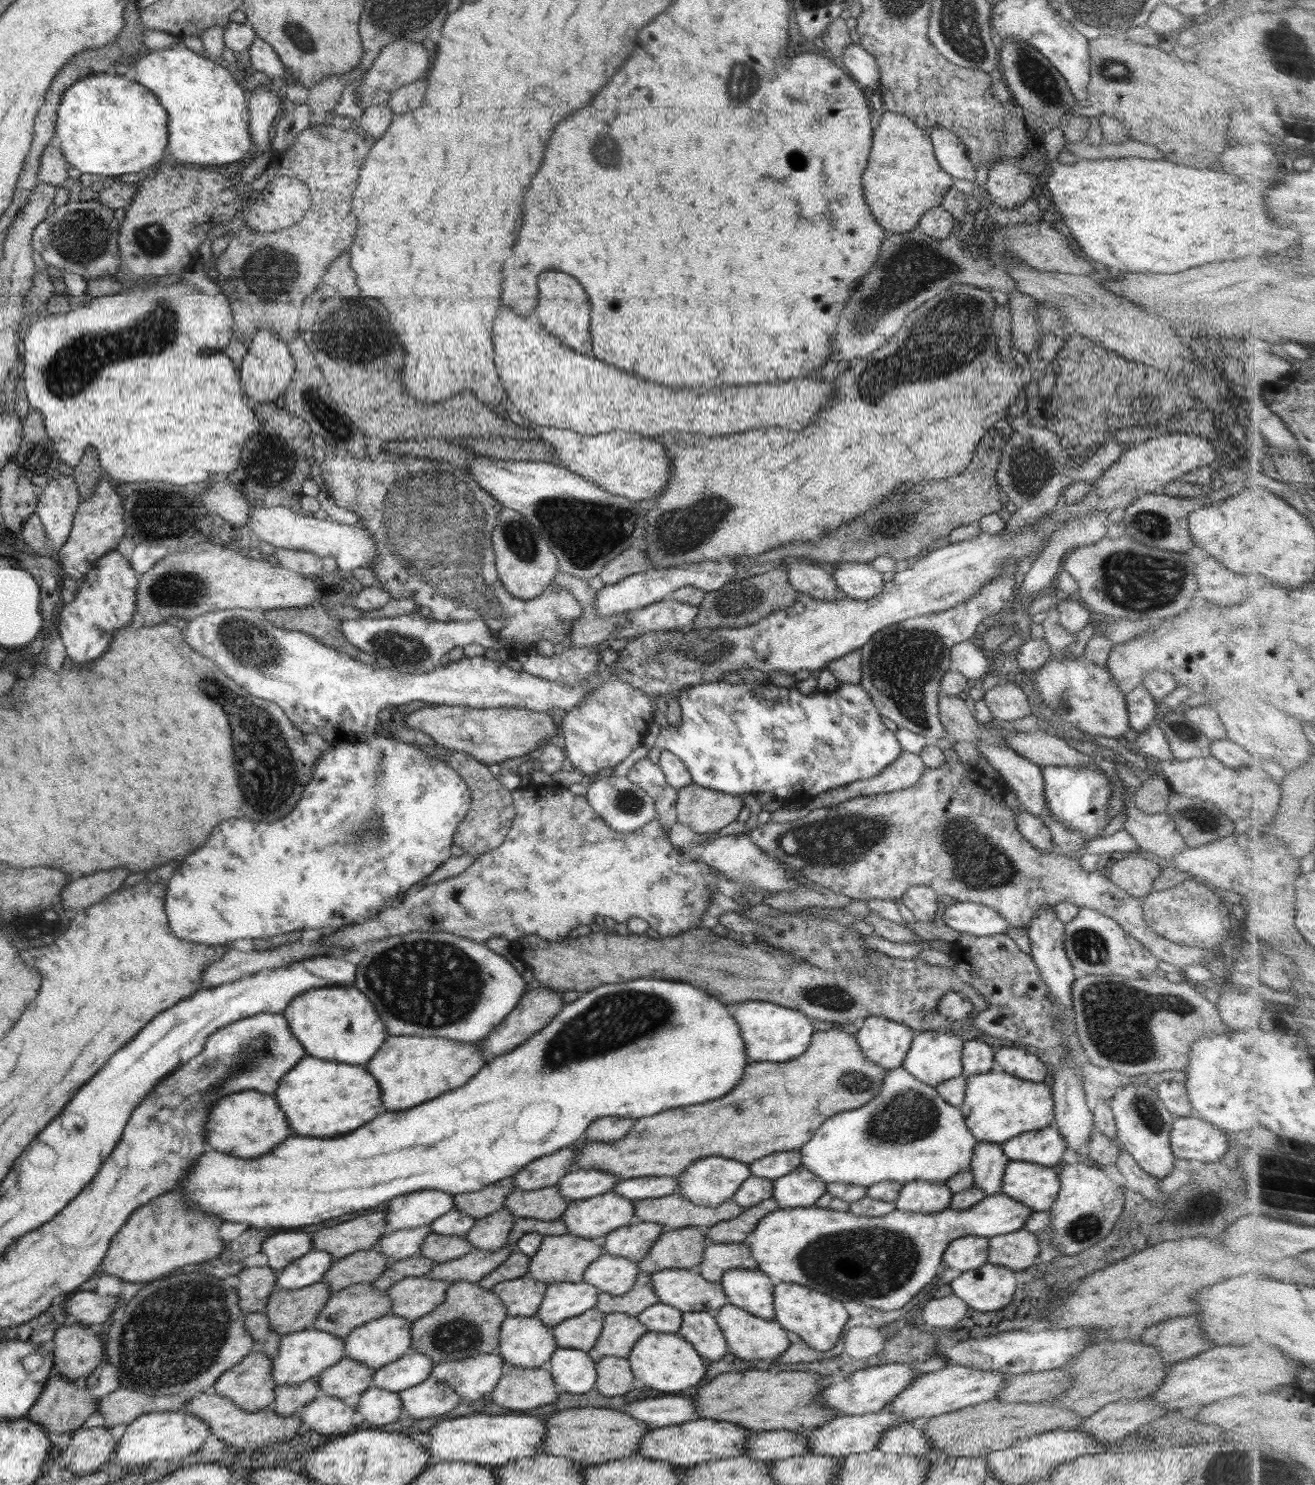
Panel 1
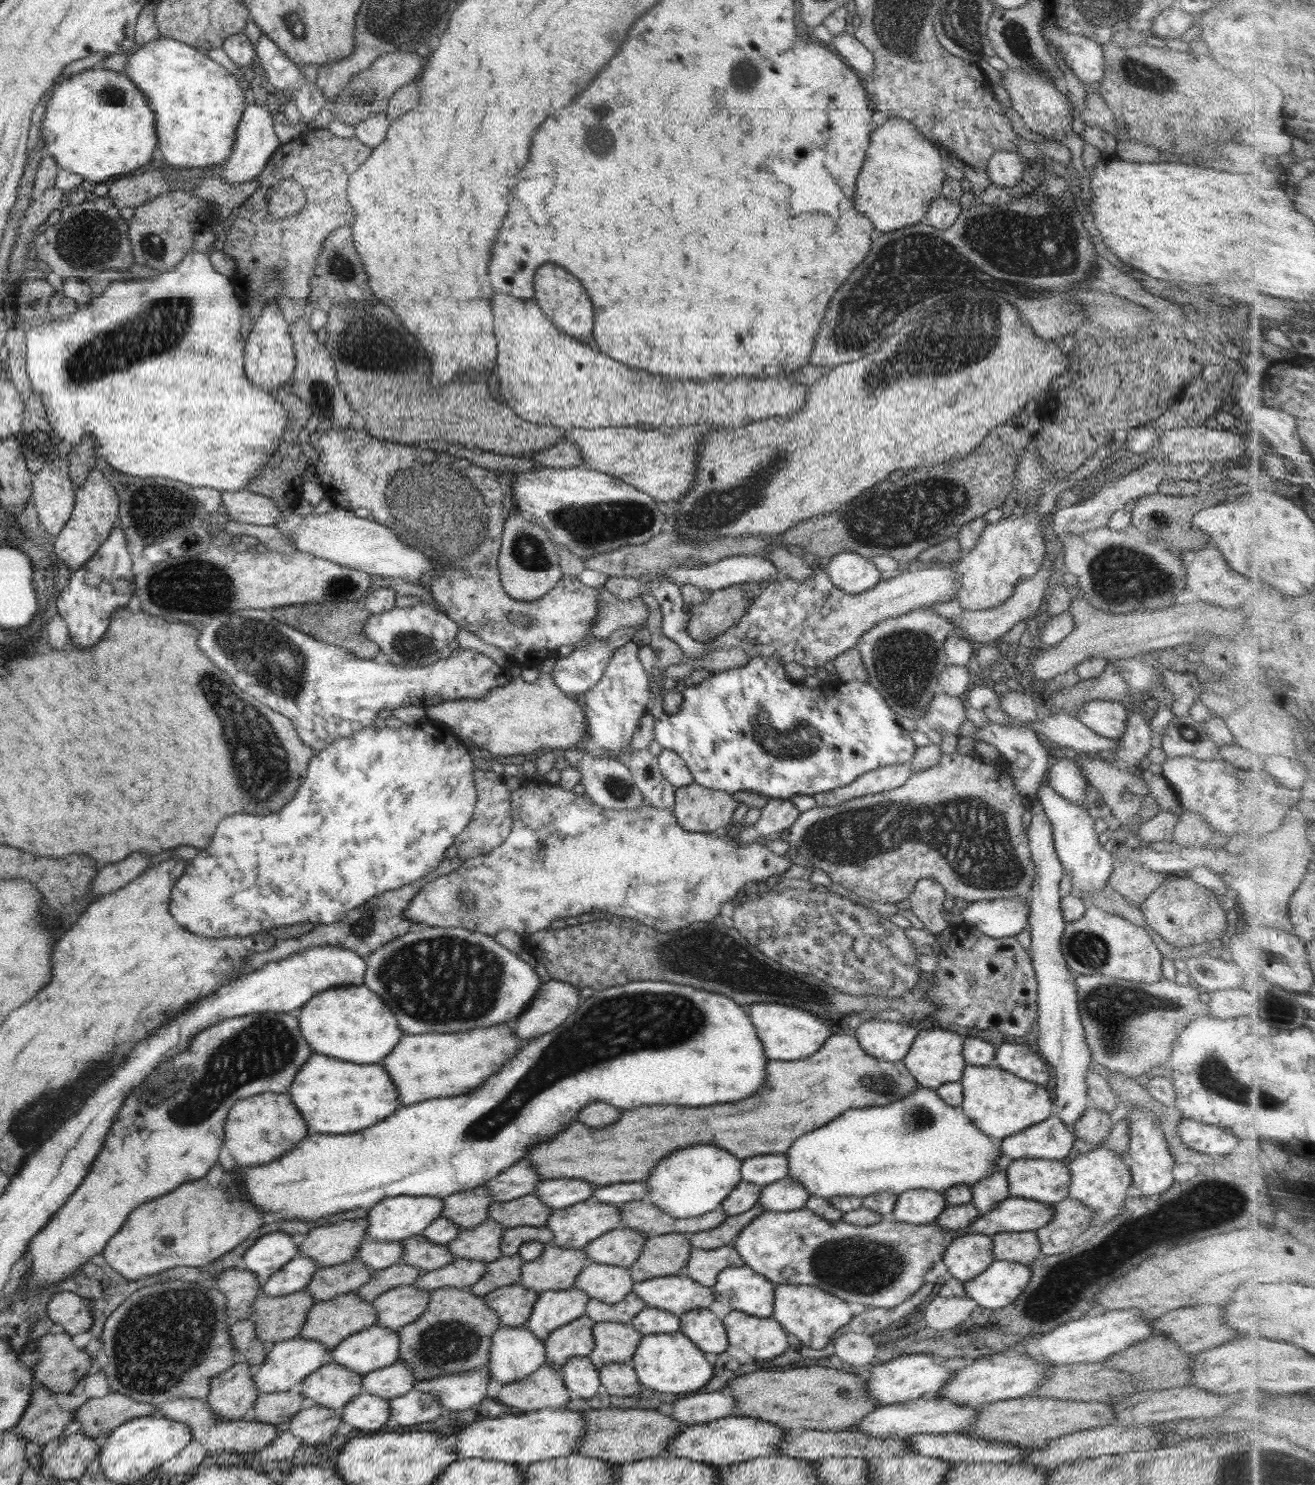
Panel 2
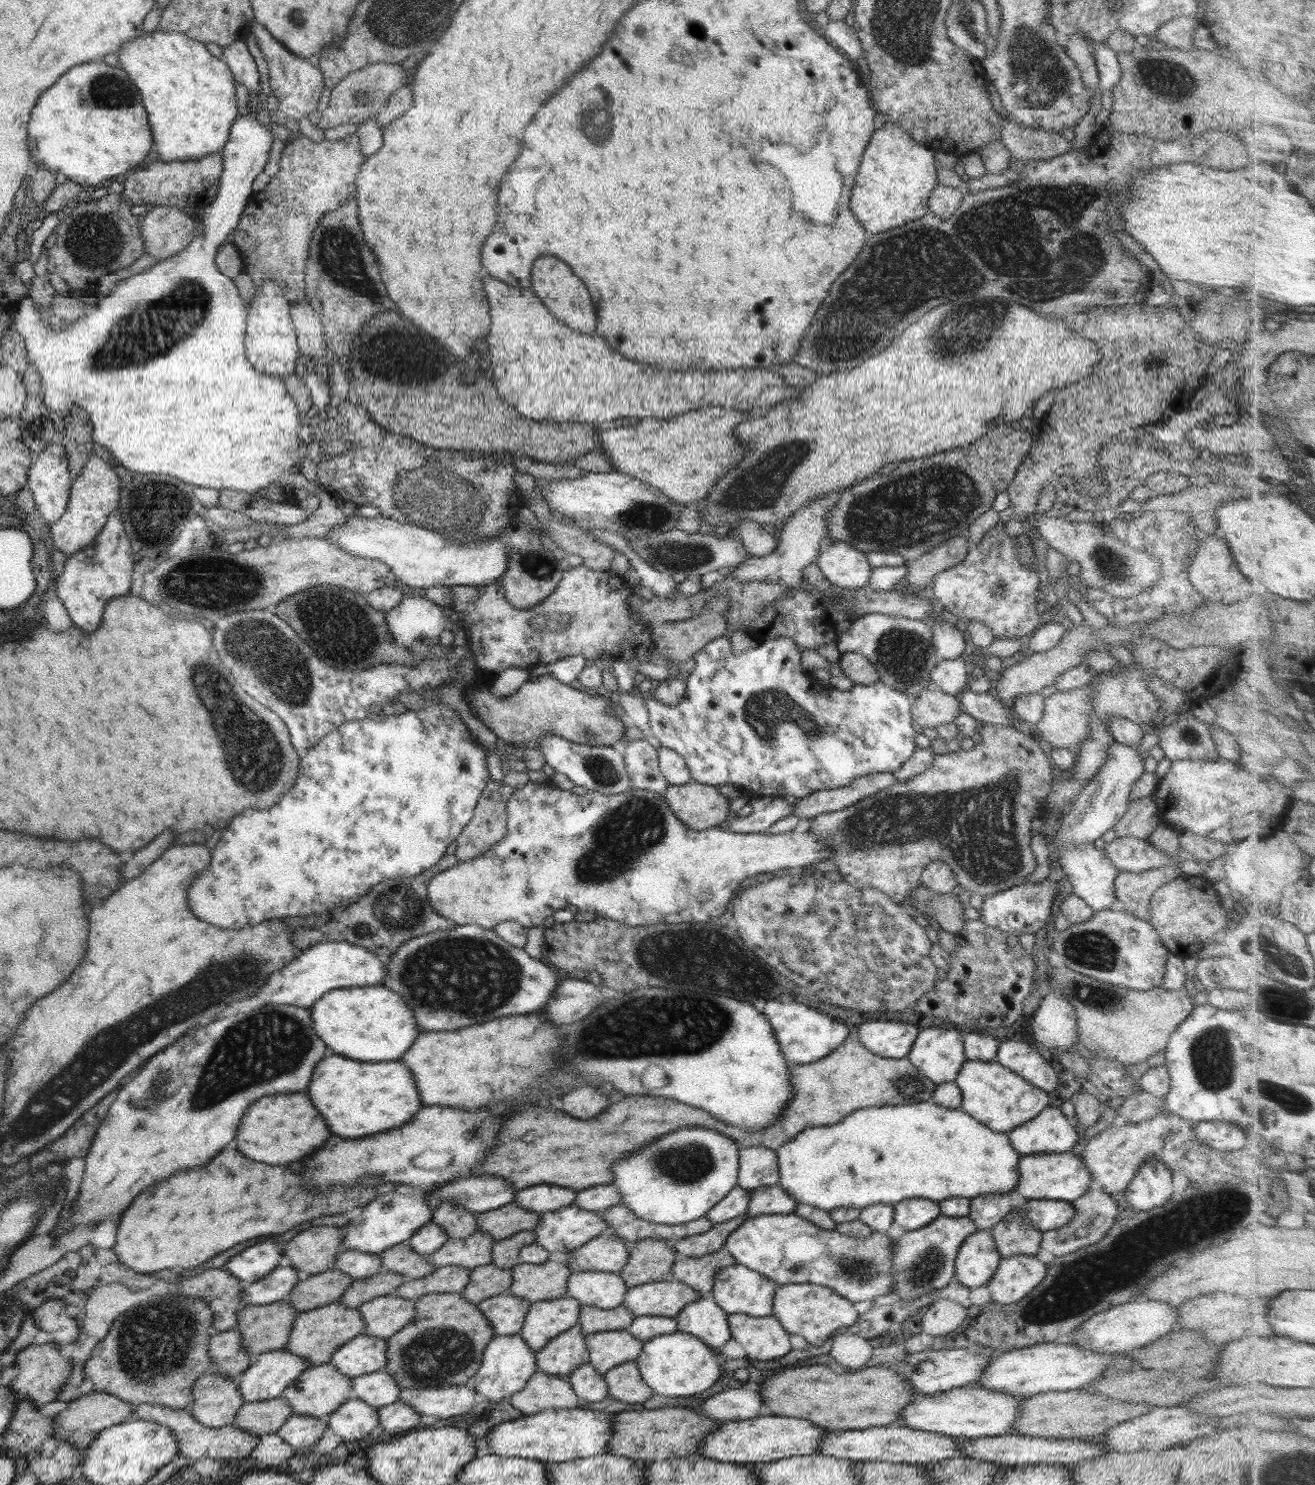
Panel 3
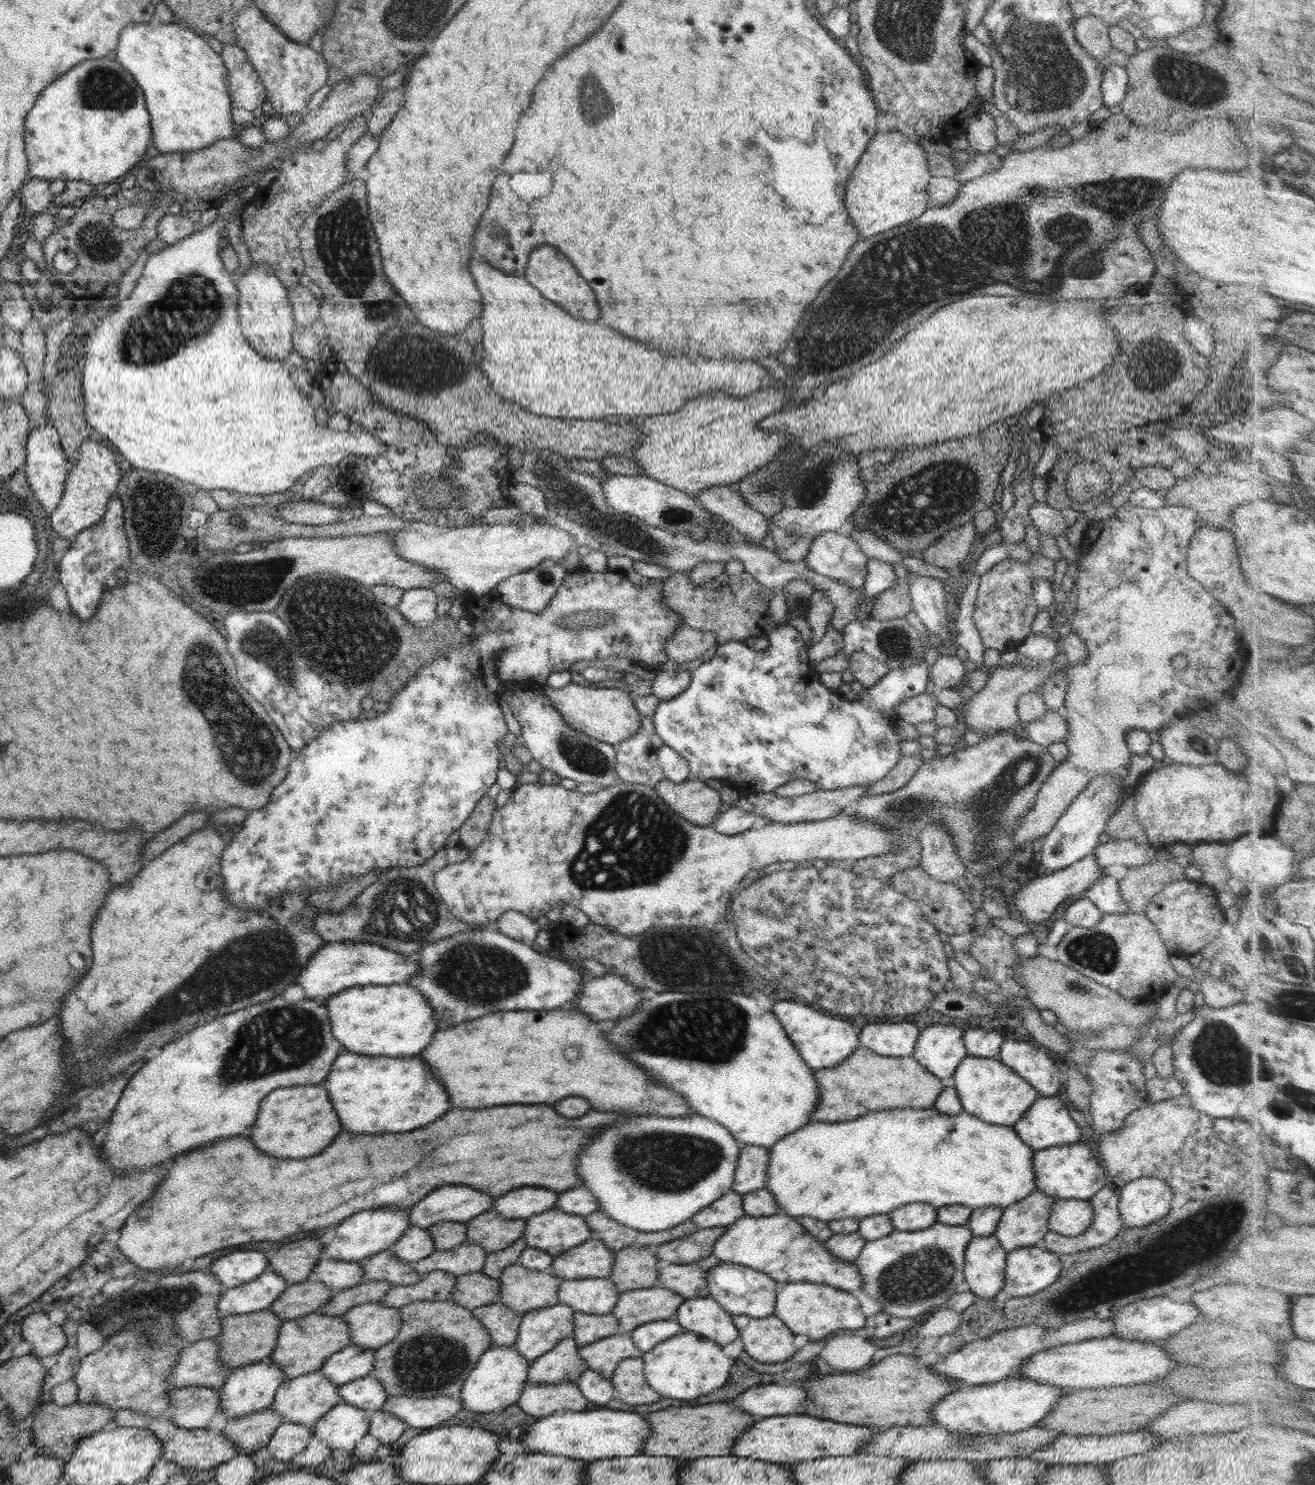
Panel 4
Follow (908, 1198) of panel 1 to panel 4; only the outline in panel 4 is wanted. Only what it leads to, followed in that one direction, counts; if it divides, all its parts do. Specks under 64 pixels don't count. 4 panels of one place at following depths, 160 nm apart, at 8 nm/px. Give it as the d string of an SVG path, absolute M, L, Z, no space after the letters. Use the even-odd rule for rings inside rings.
M910 1203L900 1205L890 1215L897 1231L924 1230L937 1221L937 1208L924 1203Z

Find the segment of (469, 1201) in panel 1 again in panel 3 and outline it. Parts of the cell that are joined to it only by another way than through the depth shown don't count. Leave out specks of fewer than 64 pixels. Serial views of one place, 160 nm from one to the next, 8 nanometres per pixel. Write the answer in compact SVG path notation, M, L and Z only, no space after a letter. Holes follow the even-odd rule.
M454 1201L441 1202L433 1210L432 1221L445 1230L449 1239L463 1239L478 1230L475 1214Z

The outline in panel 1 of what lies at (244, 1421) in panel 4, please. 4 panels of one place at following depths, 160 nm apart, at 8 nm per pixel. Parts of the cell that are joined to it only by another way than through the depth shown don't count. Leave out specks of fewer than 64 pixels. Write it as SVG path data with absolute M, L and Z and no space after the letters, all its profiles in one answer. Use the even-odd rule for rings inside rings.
M316 1378L296 1386L282 1385L275 1389L275 1401L271 1405L278 1415L289 1417L302 1410L319 1395L320 1386Z

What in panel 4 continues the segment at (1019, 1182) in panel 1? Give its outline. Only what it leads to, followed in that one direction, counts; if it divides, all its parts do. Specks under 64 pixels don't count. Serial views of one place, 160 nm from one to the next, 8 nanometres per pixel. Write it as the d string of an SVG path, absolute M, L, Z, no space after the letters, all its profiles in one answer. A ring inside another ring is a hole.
M1080 1141L1035 1151L1033 1167L1036 1175L1035 1188L1058 1199L1089 1200L1106 1186L1106 1174L1098 1162L1096 1152Z

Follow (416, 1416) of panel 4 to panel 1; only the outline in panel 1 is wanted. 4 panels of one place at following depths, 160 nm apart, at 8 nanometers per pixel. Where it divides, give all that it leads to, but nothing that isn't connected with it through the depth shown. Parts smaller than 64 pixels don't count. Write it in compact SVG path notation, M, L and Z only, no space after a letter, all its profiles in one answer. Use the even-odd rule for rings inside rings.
M482 1354L460 1360L443 1362L434 1365L430 1378L436 1378L440 1384L448 1384L461 1398L461 1402L472 1404L482 1402L482 1397L488 1392L494 1391L503 1374L503 1367L507 1364L500 1354Z

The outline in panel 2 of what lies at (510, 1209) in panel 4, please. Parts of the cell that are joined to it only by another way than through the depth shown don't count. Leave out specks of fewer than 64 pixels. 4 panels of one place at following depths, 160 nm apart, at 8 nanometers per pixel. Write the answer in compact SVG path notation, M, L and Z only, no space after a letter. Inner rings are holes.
M557 1178L537 1182L534 1194L552 1210L588 1200L596 1186L582 1179Z

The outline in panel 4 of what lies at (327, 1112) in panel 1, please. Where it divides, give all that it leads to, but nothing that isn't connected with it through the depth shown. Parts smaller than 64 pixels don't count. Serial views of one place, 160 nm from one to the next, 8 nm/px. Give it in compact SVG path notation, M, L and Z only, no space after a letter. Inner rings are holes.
M340 1053L331 1064L330 1074L324 1080L324 1088L332 1098L332 1106L340 1118L340 1124L348 1132L358 1134L408 1133L434 1122L450 1110L448 1094L436 1080L429 1065L419 1055L408 1057L376 1057L366 1054Z

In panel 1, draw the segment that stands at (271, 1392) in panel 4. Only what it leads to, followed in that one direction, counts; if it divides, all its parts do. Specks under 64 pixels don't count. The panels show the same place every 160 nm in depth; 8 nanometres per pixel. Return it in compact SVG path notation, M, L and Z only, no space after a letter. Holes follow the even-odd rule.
M309 1327L294 1333L281 1335L278 1355L273 1360L272 1378L276 1386L296 1386L308 1380L318 1378L329 1366L342 1360L344 1356L344 1341L330 1333Z

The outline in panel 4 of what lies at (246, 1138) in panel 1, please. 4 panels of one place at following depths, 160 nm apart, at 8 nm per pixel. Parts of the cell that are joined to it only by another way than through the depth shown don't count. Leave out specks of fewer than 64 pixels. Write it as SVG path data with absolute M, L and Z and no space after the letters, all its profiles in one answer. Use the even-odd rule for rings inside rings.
M296 1086L272 1090L260 1103L258 1118L248 1134L256 1148L274 1158L308 1158L320 1154L342 1130L328 1092L322 1086Z

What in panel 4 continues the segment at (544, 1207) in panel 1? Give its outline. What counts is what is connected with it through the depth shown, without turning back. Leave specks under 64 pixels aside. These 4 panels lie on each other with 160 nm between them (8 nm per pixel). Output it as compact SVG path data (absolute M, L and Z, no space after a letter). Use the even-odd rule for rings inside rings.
M494 1209L488 1210L471 1218L467 1226L467 1241L479 1244L487 1253L498 1252L523 1236L526 1226L525 1219L505 1219Z

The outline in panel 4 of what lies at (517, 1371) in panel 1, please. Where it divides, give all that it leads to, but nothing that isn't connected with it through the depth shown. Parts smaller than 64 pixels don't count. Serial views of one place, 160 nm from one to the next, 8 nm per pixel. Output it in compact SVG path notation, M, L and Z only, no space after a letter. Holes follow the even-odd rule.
M574 1382L544 1386L527 1383L517 1402L526 1414L539 1419L561 1411L584 1411L589 1400Z

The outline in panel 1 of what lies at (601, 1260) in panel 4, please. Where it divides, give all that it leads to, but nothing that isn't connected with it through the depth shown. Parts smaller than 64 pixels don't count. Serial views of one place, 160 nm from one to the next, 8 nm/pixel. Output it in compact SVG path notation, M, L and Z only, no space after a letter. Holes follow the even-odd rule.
M637 1221L606 1234L600 1243L604 1252L638 1263L647 1255L664 1230L662 1225Z

